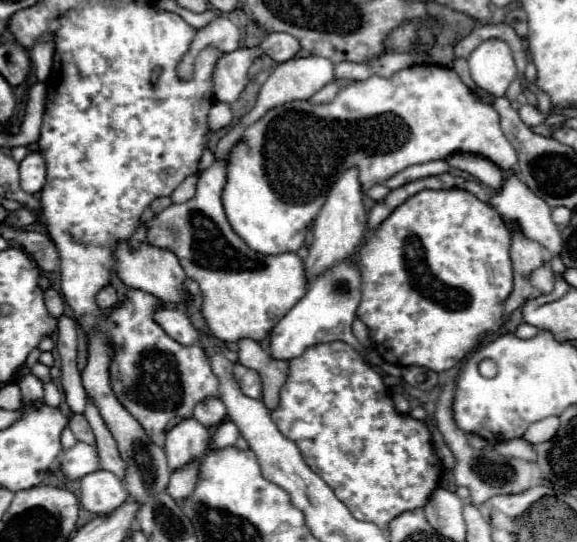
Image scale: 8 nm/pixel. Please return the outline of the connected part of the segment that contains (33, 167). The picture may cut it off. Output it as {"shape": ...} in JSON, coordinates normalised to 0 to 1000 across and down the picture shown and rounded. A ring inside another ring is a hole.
{"shape":[[[49,280],[35,299],[35,339],[45,354],[66,358],[80,339],[80,299],[69,280]]]}

